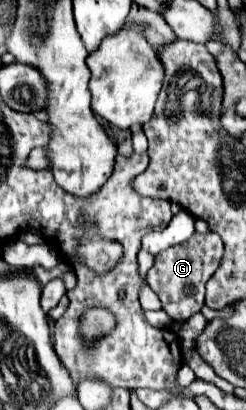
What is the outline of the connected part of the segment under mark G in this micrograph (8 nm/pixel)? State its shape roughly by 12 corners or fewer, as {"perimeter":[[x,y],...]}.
{"perimeter":[[214,232],[156,254],[146,282],[186,322],[222,260]]}

